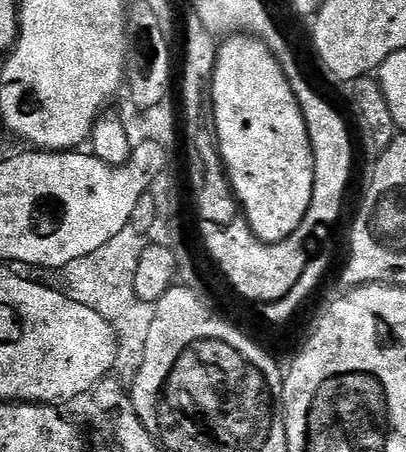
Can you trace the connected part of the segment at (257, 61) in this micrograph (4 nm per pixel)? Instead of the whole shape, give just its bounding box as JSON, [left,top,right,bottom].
[209,34,312,245]

